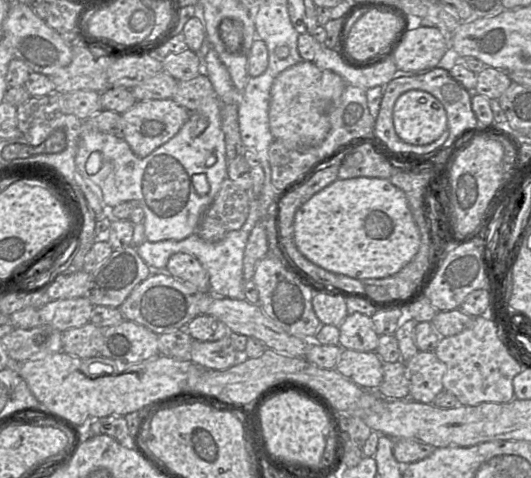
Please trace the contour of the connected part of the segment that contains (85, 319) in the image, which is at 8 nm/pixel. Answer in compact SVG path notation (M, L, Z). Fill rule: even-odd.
M85 297L50 300L39 308L41 325L48 324L64 332L90 322L94 305Z

